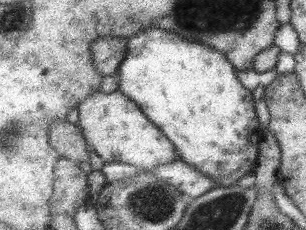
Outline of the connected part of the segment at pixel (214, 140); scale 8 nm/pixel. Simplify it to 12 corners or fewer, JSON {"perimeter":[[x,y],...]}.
{"perimeter":[[152,25],[120,91],[179,159],[231,187],[262,125],[220,51]]}

